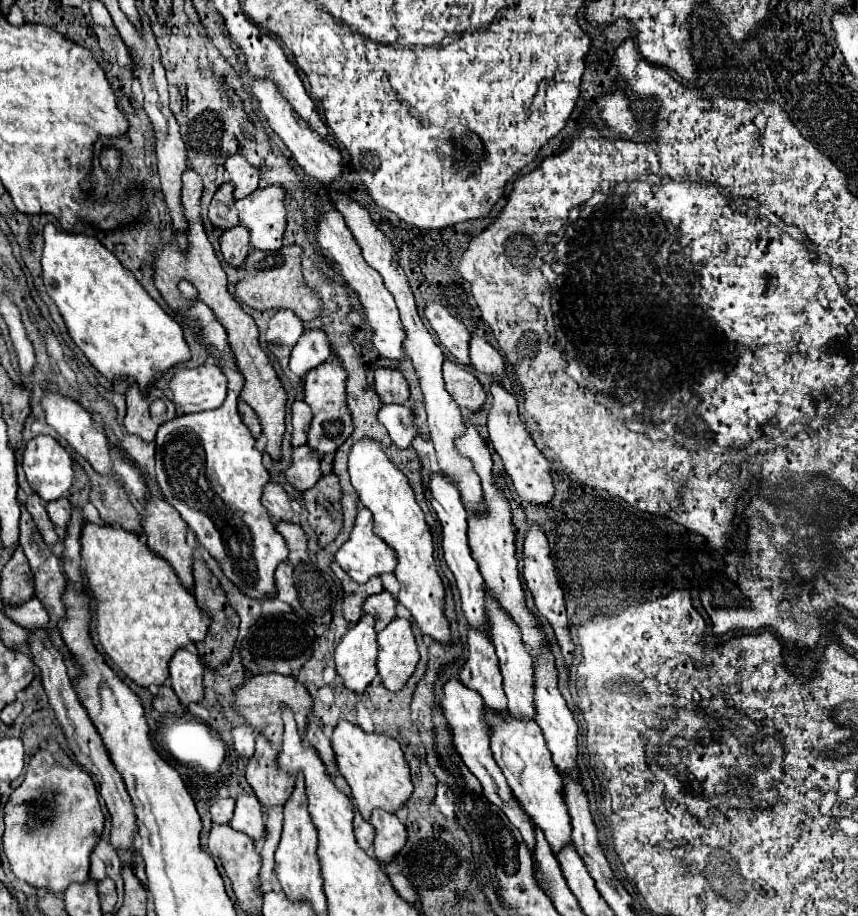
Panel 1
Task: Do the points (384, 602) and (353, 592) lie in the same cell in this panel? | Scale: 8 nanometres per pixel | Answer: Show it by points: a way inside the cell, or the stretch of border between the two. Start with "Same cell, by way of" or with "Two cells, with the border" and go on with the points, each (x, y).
Two cells, with the border (363, 614), (362, 605), (364, 604), (364, 601), (367, 600), (368, 597), (381, 593), (384, 590)

